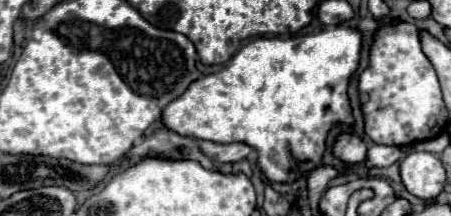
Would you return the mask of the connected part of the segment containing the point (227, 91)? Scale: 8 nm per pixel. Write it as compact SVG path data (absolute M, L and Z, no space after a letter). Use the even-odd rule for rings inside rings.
M331 27L319 33L287 39L257 37L249 41L219 73L193 81L183 95L165 107L161 121L167 129L195 139L209 139L215 143L243 141L259 151L259 167L269 181L291 183L321 161L325 153L325 137L333 125L353 123L347 99L347 79L359 67L359 51L361 33L351 27Z

